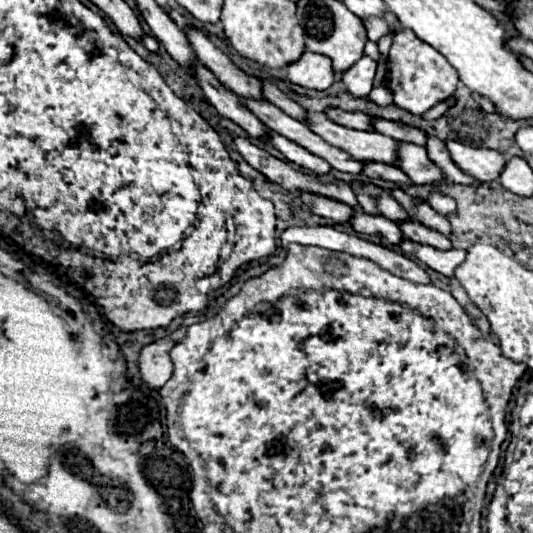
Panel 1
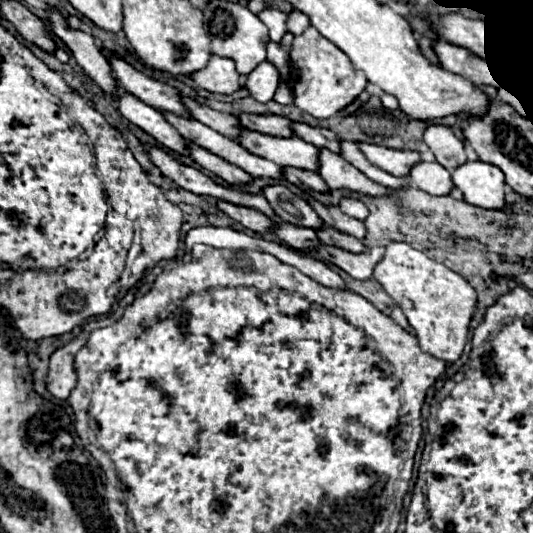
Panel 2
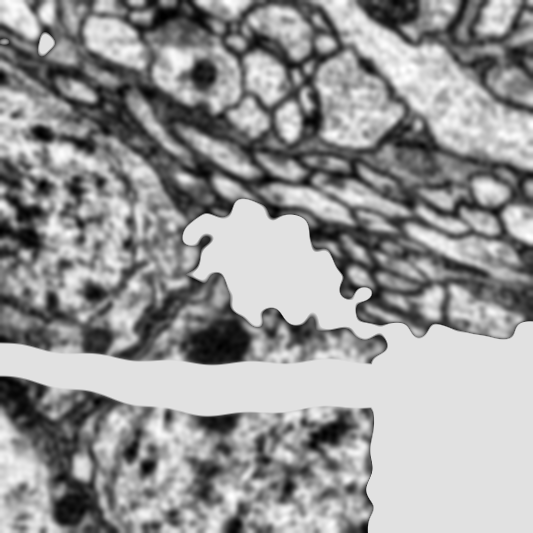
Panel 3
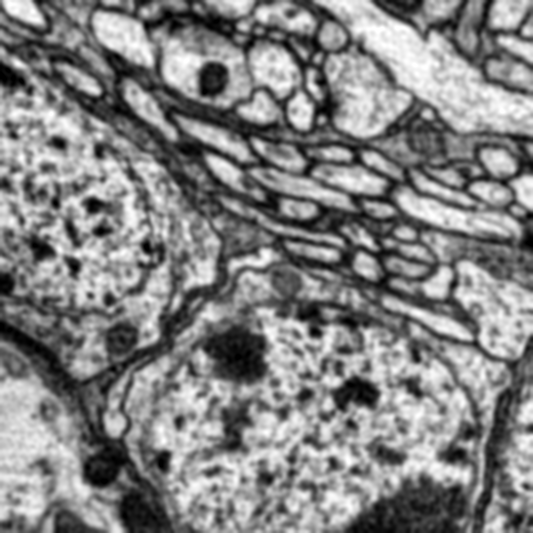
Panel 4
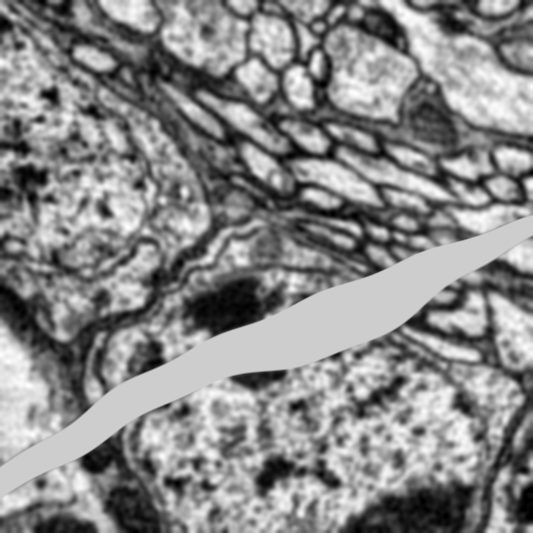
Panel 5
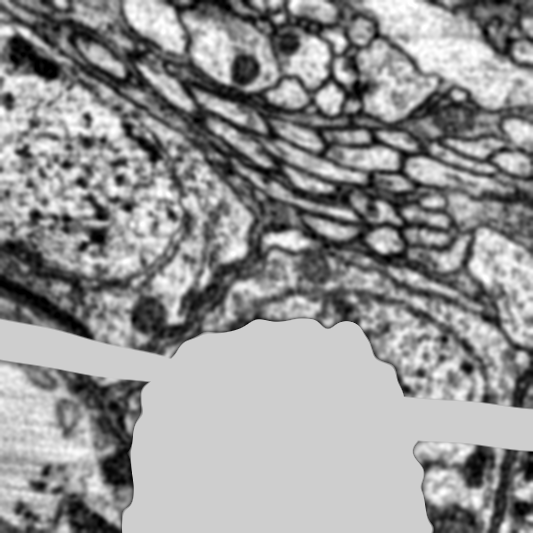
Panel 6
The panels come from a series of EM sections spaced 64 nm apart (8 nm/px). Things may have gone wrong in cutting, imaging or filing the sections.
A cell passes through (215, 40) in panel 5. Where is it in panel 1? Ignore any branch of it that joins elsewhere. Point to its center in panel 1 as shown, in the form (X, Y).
(260, 21)

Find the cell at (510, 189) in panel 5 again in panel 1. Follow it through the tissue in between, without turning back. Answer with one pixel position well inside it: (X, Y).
(519, 178)

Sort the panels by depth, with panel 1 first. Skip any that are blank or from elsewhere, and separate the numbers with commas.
1, 2, 6, 4, 3, 5

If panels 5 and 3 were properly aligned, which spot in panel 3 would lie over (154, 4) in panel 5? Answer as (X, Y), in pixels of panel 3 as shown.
(146, 49)

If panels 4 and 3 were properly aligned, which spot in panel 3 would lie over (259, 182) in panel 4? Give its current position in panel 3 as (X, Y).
(244, 187)

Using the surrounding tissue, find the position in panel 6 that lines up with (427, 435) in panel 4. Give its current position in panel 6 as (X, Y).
(444, 463)

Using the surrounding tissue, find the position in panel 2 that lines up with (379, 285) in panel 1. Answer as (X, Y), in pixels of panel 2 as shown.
(289, 282)

